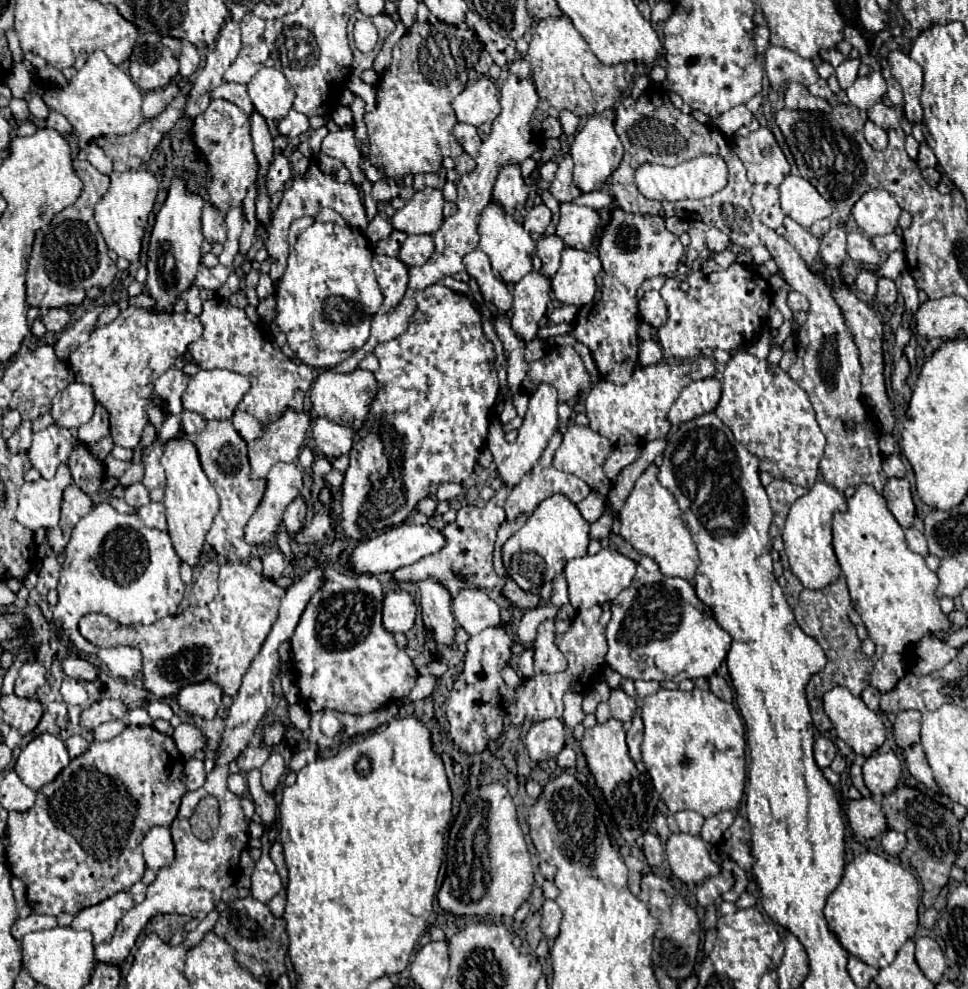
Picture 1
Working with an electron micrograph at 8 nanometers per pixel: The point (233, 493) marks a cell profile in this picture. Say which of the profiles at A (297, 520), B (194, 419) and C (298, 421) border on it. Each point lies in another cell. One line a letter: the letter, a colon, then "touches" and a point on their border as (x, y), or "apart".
A: apart
B: touches (195, 432)
C: touches (249, 465)

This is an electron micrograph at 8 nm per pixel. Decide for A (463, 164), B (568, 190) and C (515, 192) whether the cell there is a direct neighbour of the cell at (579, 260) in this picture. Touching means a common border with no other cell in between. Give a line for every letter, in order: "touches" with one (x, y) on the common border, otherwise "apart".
A: apart
B: apart
C: apart

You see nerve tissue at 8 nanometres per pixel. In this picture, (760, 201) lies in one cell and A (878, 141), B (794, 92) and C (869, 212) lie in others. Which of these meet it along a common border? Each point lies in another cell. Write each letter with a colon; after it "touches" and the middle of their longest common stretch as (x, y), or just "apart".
A: apart
B: apart
C: apart

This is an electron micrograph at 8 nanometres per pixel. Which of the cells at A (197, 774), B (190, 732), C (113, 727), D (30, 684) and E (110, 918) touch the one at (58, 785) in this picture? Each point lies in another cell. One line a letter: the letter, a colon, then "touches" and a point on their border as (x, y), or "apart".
A: touches (183, 775)
B: touches (176, 747)
C: touches (113, 737)
D: apart
E: touches (100, 902)

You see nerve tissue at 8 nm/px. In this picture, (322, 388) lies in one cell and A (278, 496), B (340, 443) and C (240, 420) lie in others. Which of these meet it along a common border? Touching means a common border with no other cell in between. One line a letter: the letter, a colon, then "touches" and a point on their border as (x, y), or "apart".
A: apart
B: touches (335, 422)
C: apart

